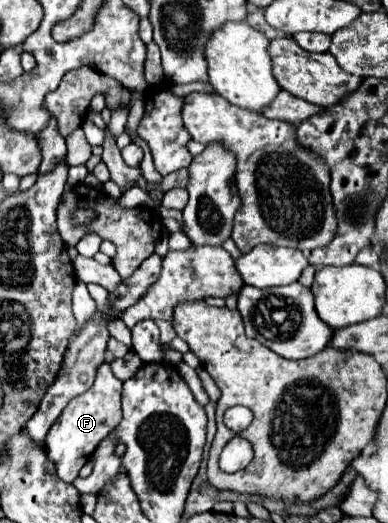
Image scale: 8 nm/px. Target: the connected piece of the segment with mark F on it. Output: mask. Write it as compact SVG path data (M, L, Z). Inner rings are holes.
M102 364L96 372L96 380L92 388L72 398L66 410L58 416L58 420L54 422L54 426L46 436L46 450L48 450L48 458L56 464L60 480L74 482L78 478L80 468L90 460L100 440L106 438L118 426L118 422L122 420L120 390L122 390L122 382L112 374L110 364Z

